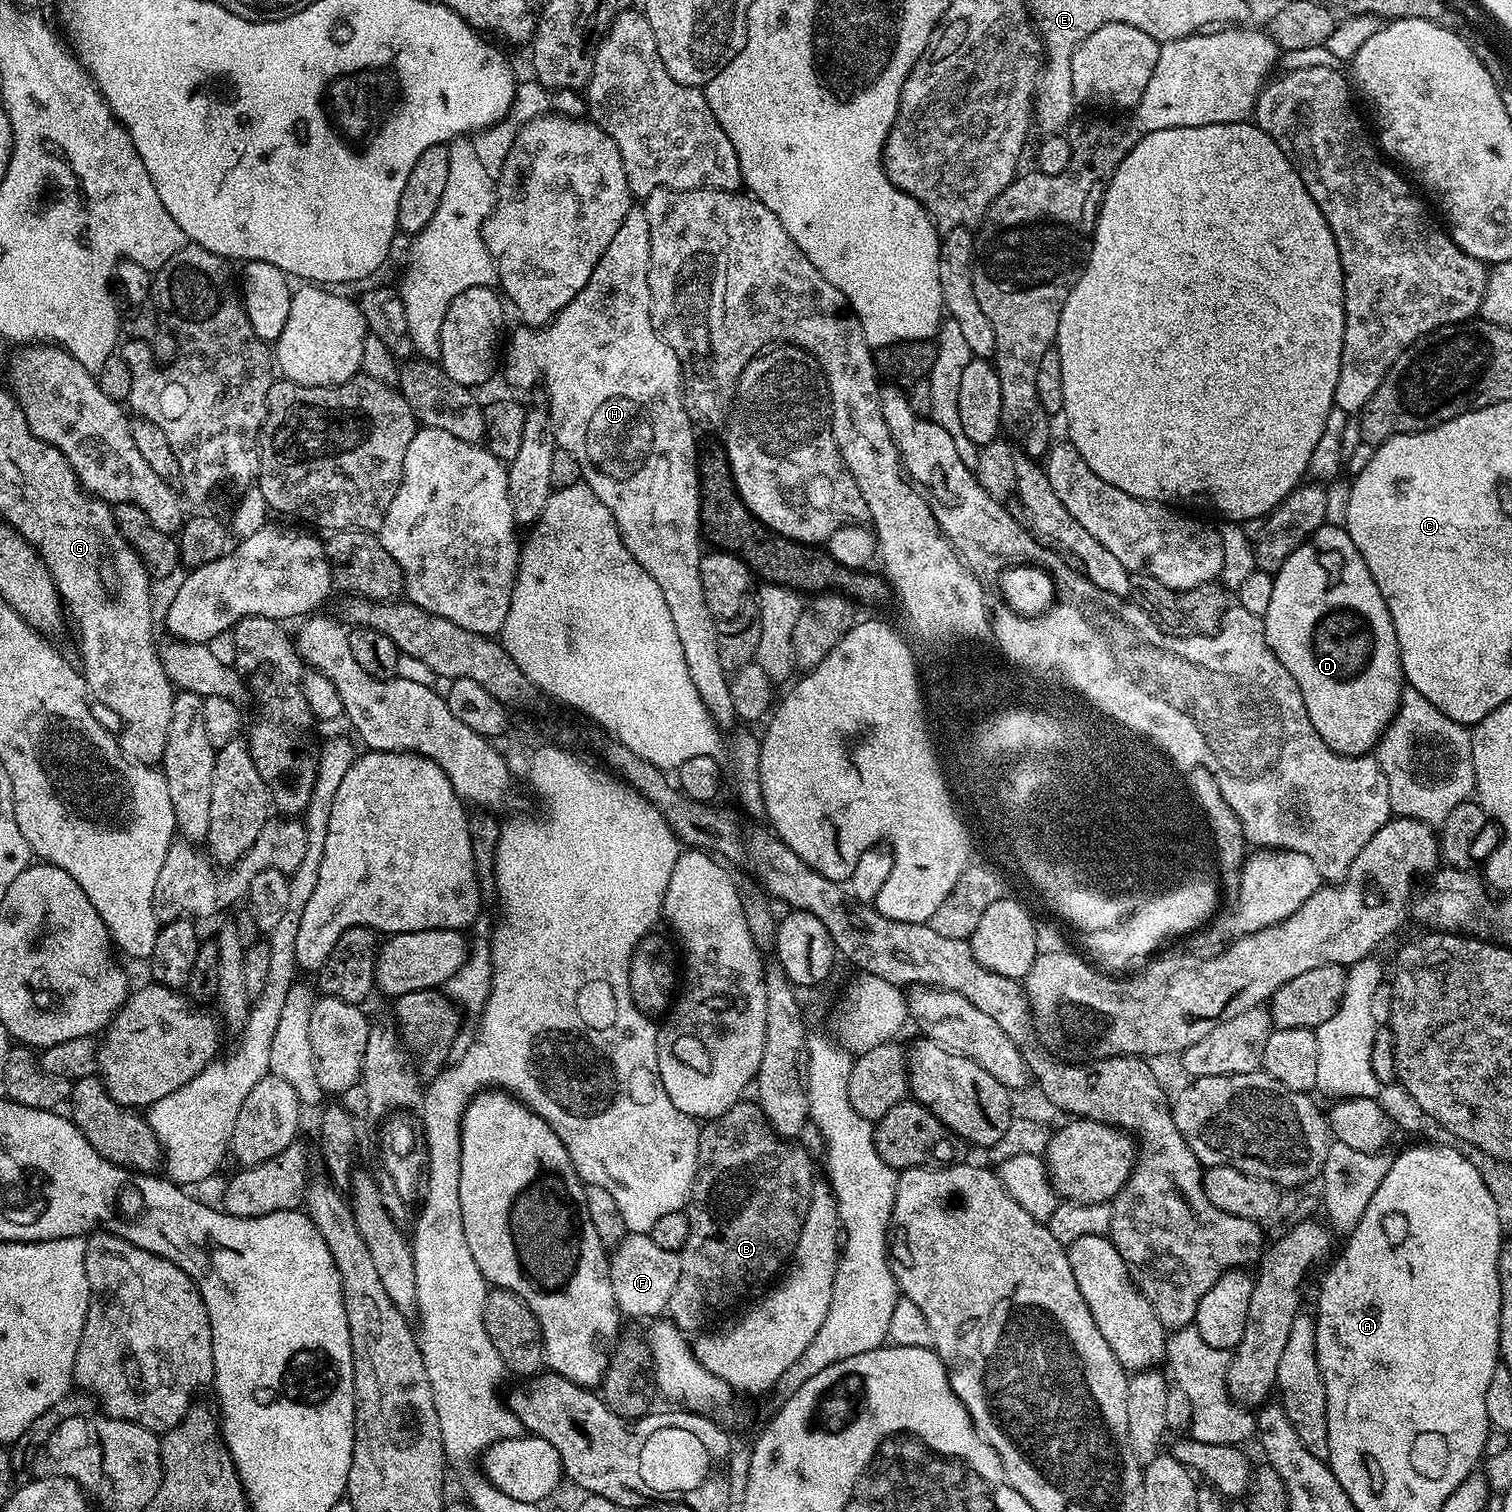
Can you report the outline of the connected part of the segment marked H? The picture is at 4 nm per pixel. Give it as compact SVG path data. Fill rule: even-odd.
M633 206L628 209L622 226L618 226L618 234L614 234L610 246L606 246L606 254L602 254L602 258L598 258L598 266L594 266L594 274L590 274L590 282L586 282L586 286L582 286L579 294L556 315L556 319L539 330L527 326L520 326L515 329L512 336L514 346L511 347L510 367L507 368L506 376L509 378L509 385L513 389L516 389L519 384L531 383L533 377L542 381L542 391L544 390L545 394L548 395L546 411L552 421L552 433L556 435L557 445L577 460L578 466L581 467L583 483L587 484L592 493L603 502L606 510L610 510L610 514L616 523L616 529L620 531L620 540L624 544L625 550L636 559L641 570L650 574L650 578L654 578L654 582L658 582L662 598L666 602L667 609L670 610L670 619L674 621L674 630L678 633L678 642L682 642L682 654L686 658L690 678L694 682L706 710L712 715L712 719L721 726L727 726L731 720L737 719L737 714L730 702L730 686L728 685L730 676L726 671L724 661L720 659L720 644L718 639L716 640L718 621L715 616L710 614L702 594L702 578L700 577L700 558L702 555L702 547L700 548L700 540L702 544L700 473L698 471L698 455L696 456L696 436L692 433L694 431L692 417L689 416L688 409L684 407L680 360L676 356L676 351L664 343L656 325L652 323L652 299L648 285L649 266L650 222L646 222L643 207Z

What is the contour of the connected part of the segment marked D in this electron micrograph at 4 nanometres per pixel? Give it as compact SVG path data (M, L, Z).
M1340 526L1319 528L1282 562L1274 578L1272 601L1262 617L1264 641L1300 687L1306 714L1329 750L1340 756L1367 757L1400 711L1400 651L1384 593L1378 590L1350 534Z

